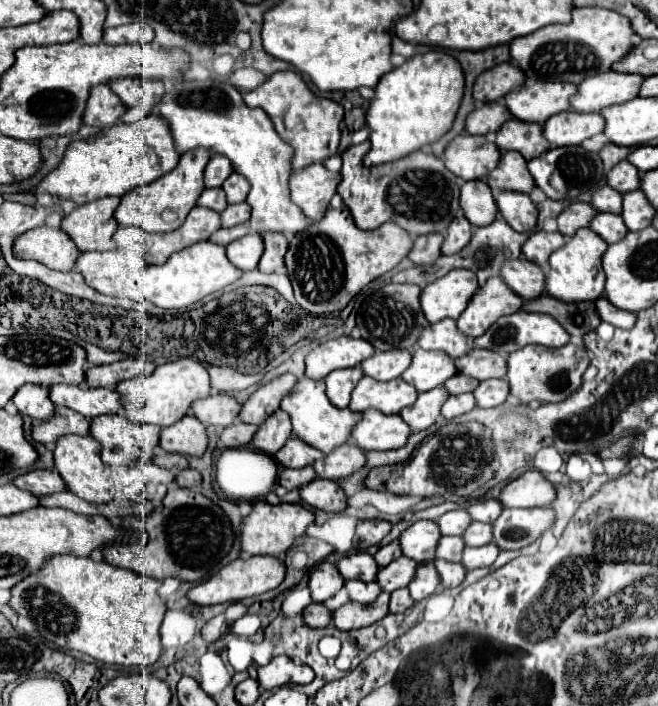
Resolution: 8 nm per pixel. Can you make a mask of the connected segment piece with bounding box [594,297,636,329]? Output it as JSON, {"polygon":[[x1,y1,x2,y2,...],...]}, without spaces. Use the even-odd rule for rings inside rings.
{"polygon":[[600,297,594,301,596,305,596,313,600,315,602,321,614,325,614,327,622,327,622,329,630,329,634,323,636,323,636,315,630,313,630,311,624,311,624,309,618,309,614,307,608,299]]}

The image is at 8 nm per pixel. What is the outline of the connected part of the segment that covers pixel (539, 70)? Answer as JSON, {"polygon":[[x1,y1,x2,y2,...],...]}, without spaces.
{"polygon":[[574,7,570,23,548,25,548,27,542,27,538,31,530,33,530,35,512,39,510,41,510,57,512,57,512,63,516,63,524,71,526,79,532,79,532,83,534,81,566,81,566,83,578,85,588,75,608,71,614,61,622,59,626,55,626,51,632,47,632,35,634,35,634,31,632,31,628,19,624,19,616,11,598,9,598,7]]}

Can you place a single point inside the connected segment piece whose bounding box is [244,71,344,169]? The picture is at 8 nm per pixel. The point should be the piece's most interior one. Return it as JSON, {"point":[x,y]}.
{"point":[311,124]}

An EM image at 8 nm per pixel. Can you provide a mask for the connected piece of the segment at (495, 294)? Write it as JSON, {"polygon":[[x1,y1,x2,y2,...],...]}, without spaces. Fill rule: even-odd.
{"polygon":[[490,277,486,285,478,287,464,313,456,319,458,331,470,339,484,335,484,331,504,315,518,311,520,297,510,291,500,277]]}

